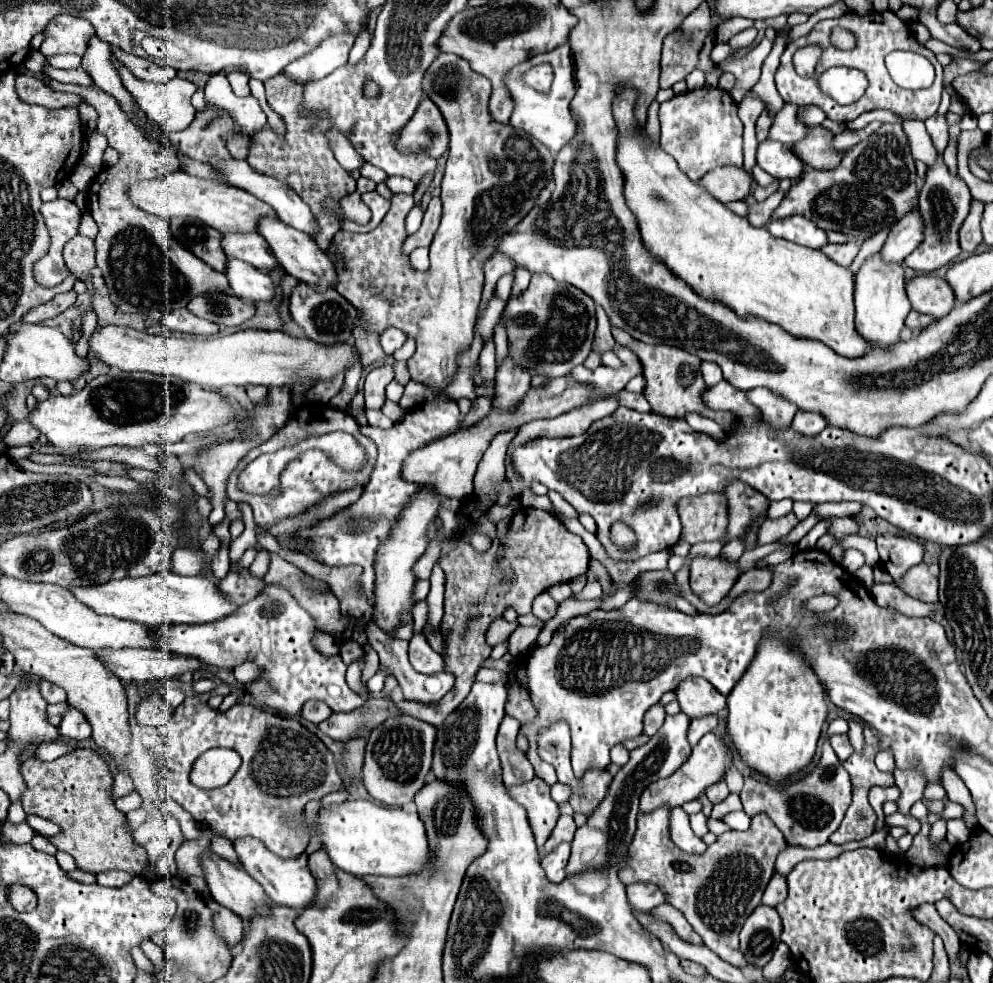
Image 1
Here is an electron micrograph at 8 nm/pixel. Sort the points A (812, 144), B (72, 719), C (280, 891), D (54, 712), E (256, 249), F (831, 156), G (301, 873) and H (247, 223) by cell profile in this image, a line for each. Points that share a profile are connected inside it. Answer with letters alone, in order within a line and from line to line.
A F
B
C G
D
E
H

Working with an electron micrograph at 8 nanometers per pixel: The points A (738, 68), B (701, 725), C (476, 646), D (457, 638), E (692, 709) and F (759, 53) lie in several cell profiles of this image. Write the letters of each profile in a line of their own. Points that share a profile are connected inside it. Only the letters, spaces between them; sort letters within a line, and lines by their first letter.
A F
B
C D
E

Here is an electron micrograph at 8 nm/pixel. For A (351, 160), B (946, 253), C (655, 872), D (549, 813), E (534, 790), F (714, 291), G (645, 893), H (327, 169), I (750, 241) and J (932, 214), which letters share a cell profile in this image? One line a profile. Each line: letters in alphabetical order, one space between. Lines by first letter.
A
B J
C
D E
F I
G
H

